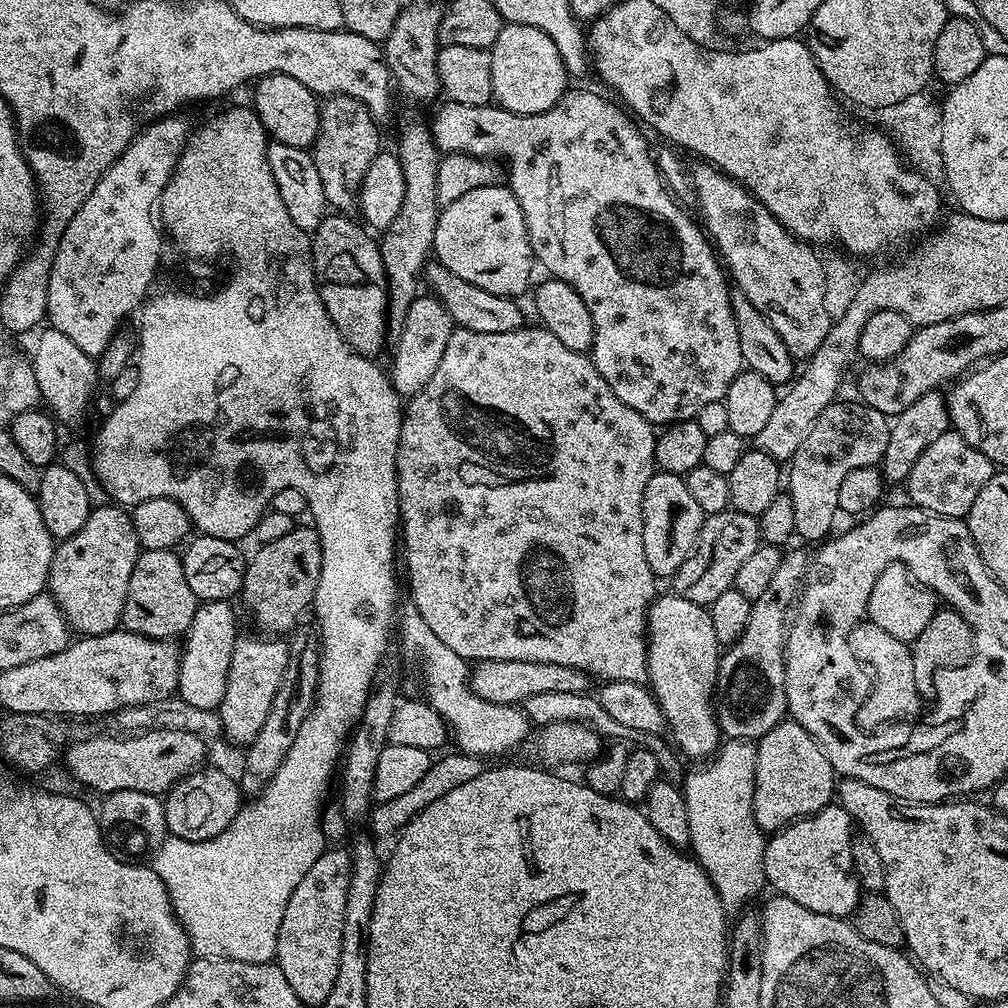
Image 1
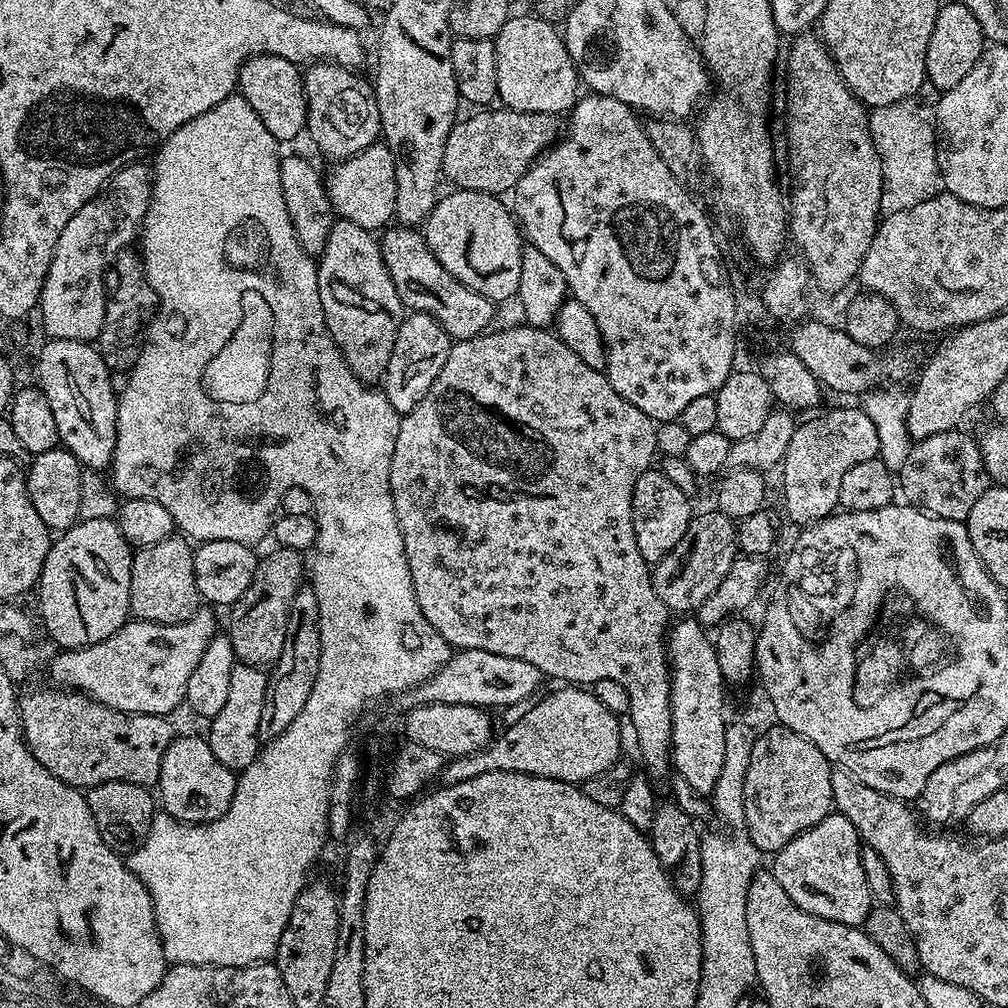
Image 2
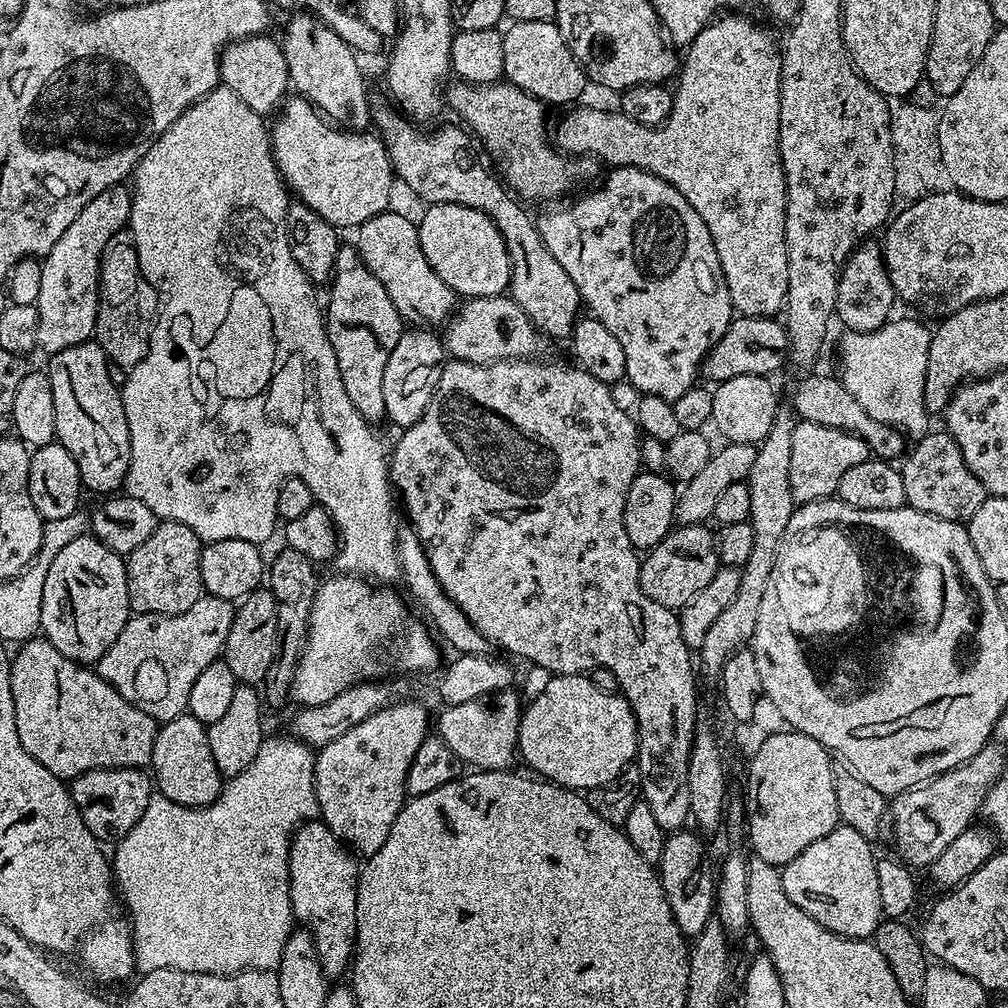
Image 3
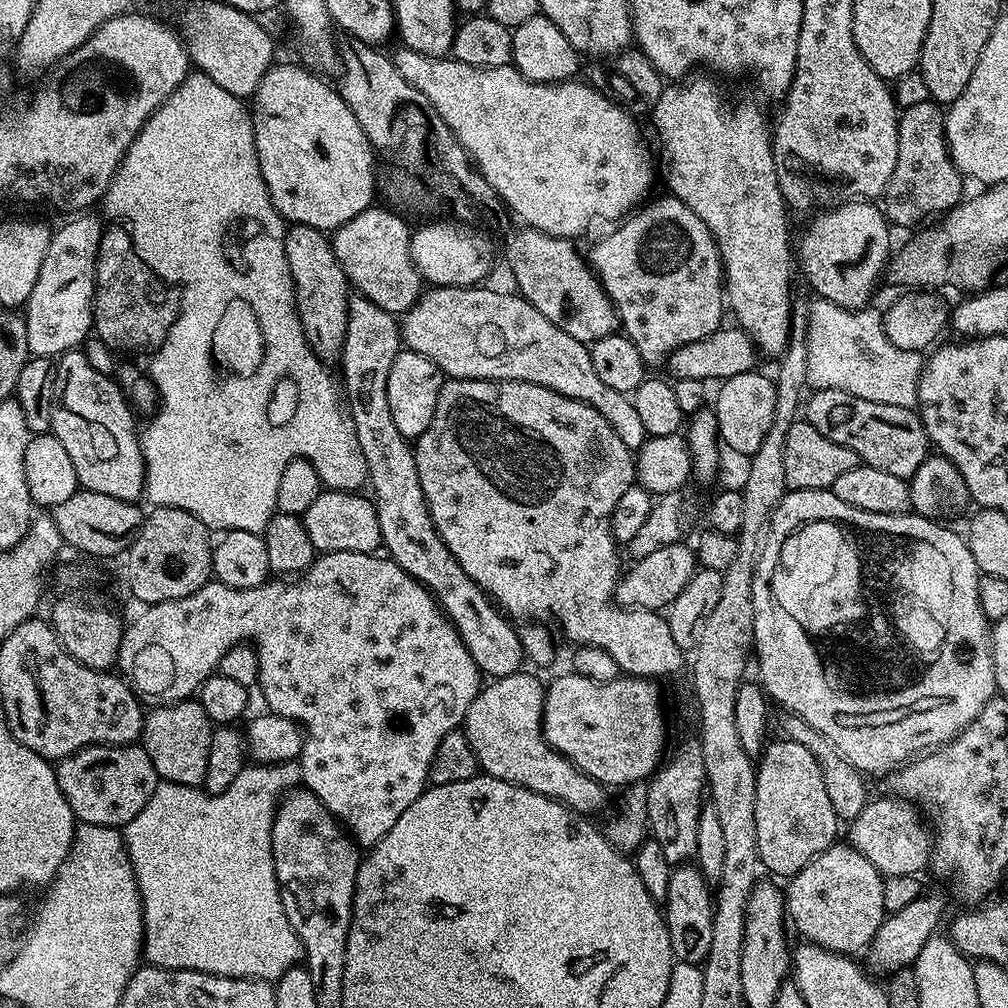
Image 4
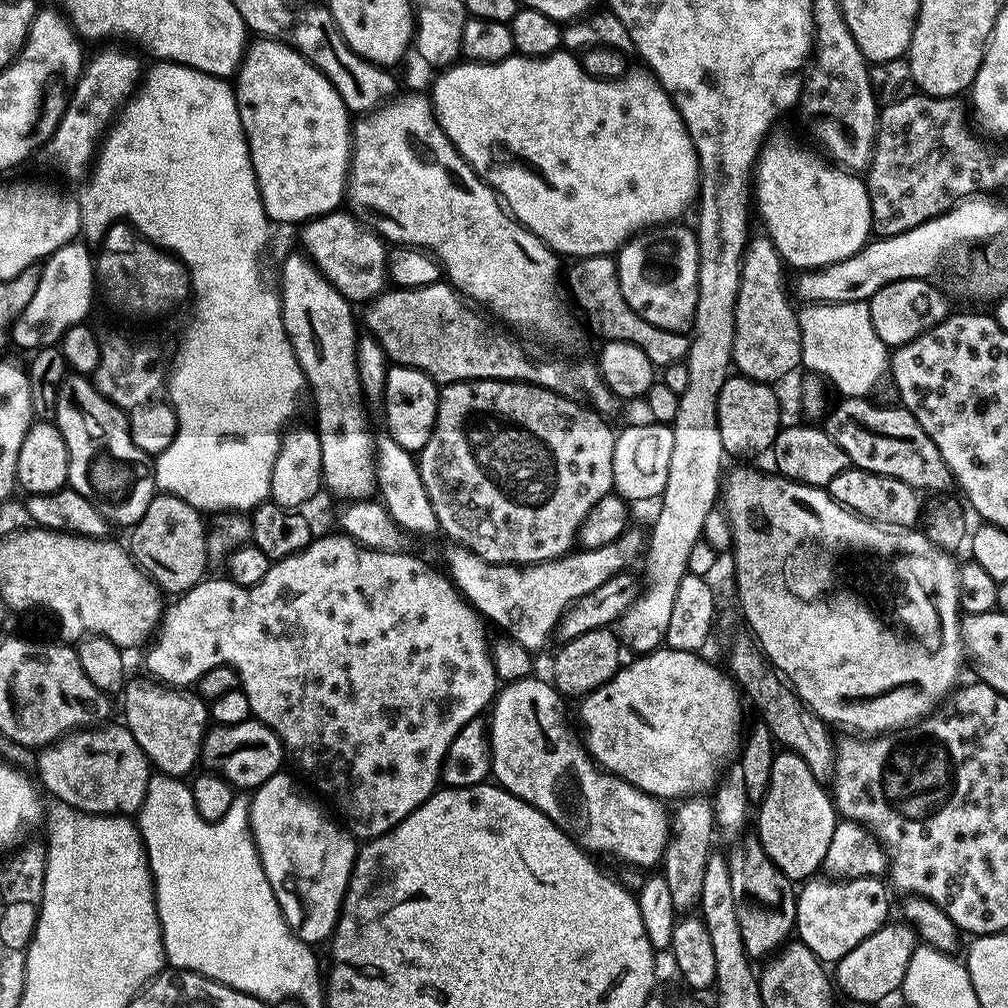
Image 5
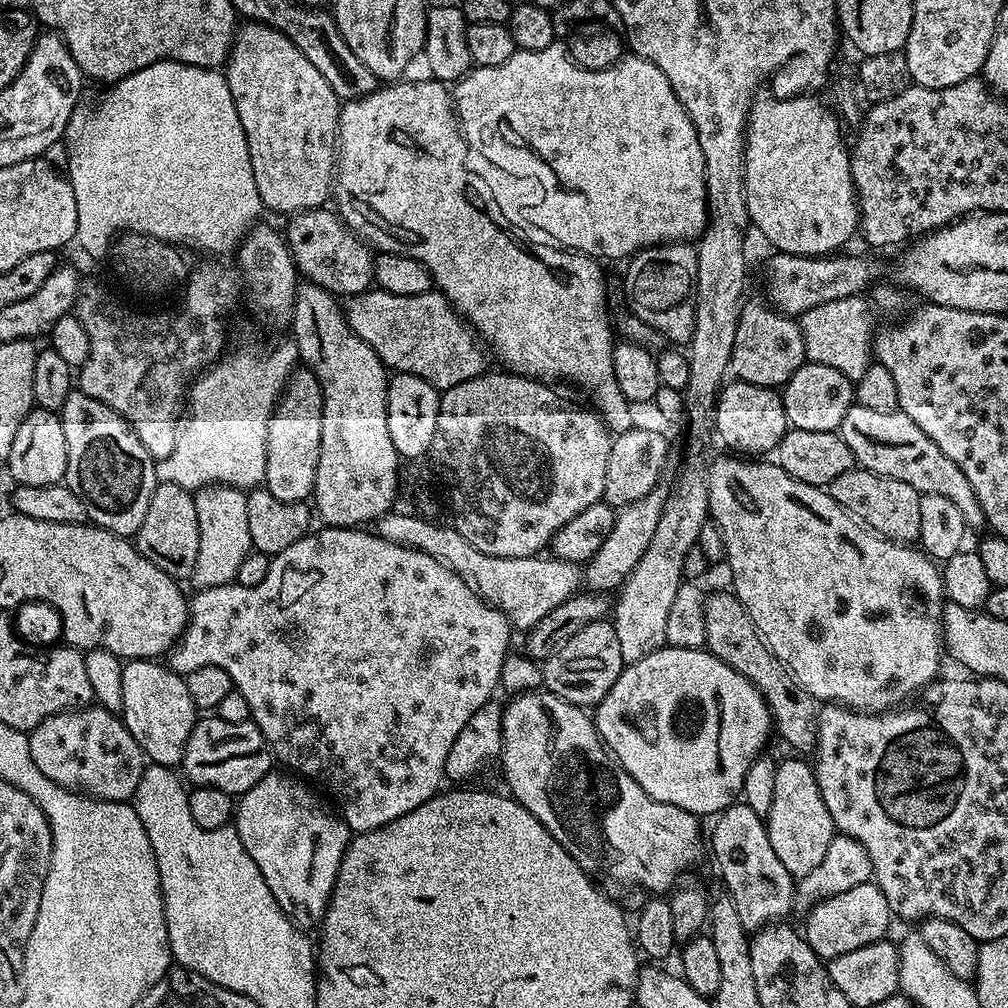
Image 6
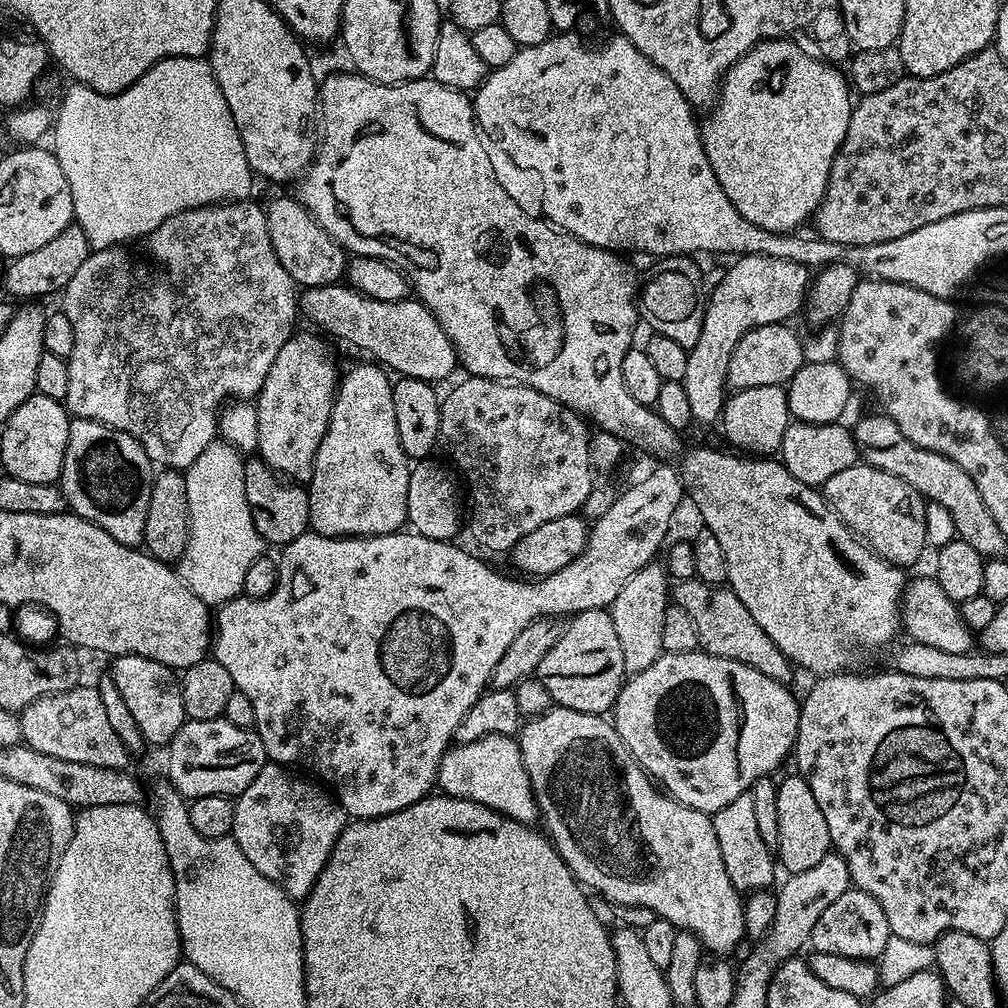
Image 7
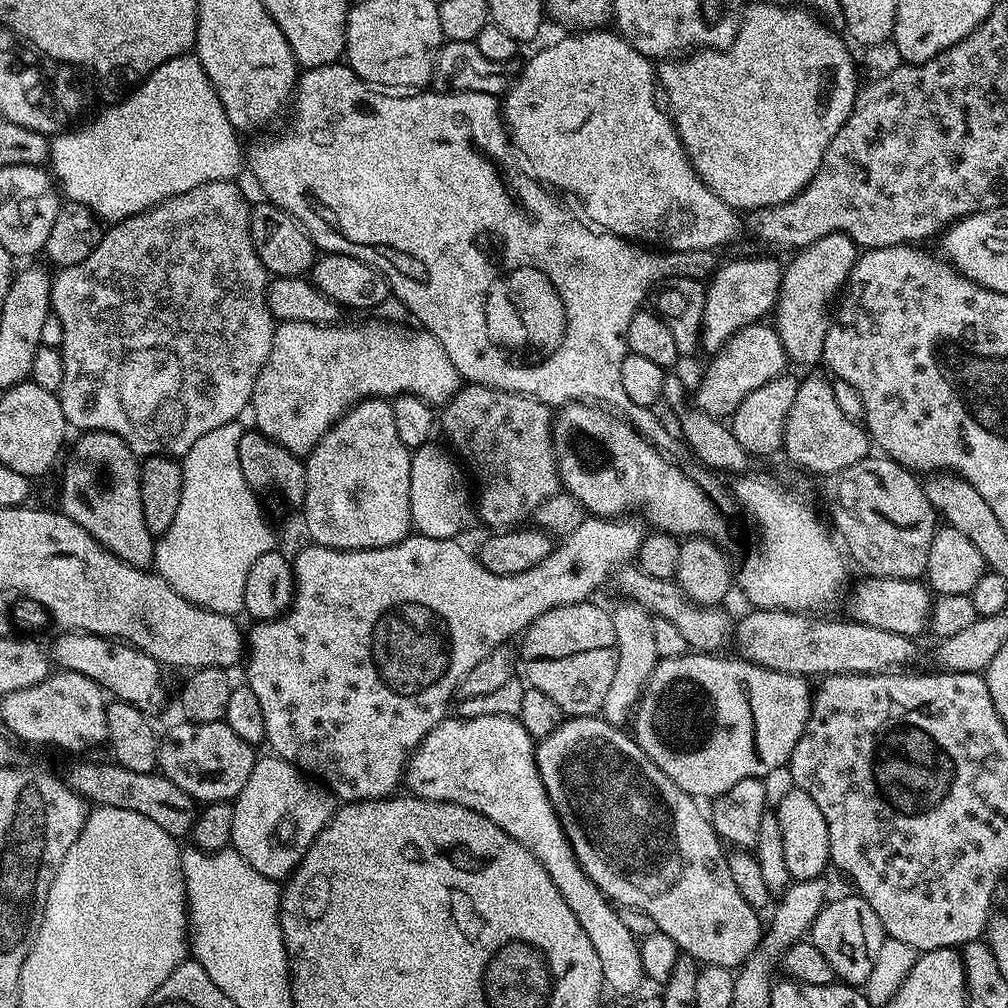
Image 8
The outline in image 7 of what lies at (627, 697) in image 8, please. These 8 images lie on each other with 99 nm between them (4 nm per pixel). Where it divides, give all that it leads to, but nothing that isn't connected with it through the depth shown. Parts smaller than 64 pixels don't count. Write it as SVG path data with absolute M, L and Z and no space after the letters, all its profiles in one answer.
M660 562L642 566L614 598L611 606L614 630L618 633L619 645L622 646L625 673L631 674L654 666L654 662L664 652L662 642L662 622L666 622L666 610L670 603L670 577Z

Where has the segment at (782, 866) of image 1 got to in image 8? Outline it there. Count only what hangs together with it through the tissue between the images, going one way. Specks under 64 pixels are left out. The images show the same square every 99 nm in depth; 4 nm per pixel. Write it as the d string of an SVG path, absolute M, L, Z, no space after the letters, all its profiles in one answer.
M858 894L851 895L841 900L829 899L825 903L824 909L812 921L810 939L818 950L822 950L822 958L830 962L843 983L863 986L874 970L874 962L878 962L878 954L884 952L886 937L882 922L878 922L878 914L874 914L870 902Z

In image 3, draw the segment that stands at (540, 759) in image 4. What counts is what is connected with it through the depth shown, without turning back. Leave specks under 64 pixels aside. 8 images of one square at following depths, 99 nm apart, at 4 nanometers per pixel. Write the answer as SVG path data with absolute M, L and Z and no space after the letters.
M515 691L493 692L491 696L483 696L470 702L461 704L449 704L443 709L444 713L440 717L435 717L435 731L444 739L446 746L458 754L458 758L465 765L471 766L476 770L485 772L499 772L513 767L512 759L515 761L518 756L516 746L516 730L520 726L520 717L522 715L522 700L519 695L515 696Z

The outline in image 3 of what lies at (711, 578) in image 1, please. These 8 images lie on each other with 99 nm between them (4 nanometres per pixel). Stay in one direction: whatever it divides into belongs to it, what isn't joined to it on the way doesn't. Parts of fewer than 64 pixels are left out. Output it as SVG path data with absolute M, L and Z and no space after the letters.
M704 524L676 526L658 546L647 549L640 562L640 585L646 598L654 598L661 606L679 610L686 607L698 590L707 586L719 567L720 555L716 553L713 529Z

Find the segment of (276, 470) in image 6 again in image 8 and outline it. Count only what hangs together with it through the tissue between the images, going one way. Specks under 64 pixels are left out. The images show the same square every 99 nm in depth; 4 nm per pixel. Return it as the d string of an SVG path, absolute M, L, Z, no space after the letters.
M280 322L276 325L276 333L272 339L270 346L270 354L266 358L266 362L262 366L262 370L258 370L258 378L254 382L254 390L252 391L252 402L250 412L256 415L255 427L265 436L274 442L278 442L286 450L290 450L295 456L304 458L311 452L312 447L326 435L339 420L348 413L356 404L360 404L364 400L373 398L395 398L398 396L417 396L422 398L428 404L433 406L443 406L454 398L454 394L460 391L462 387L462 378L458 374L458 370L454 370L454 362L450 362L450 358L446 354L446 350L442 350L442 346L438 342L438 338L434 338L429 332L423 330L415 330L411 332L406 328L394 328L390 324L344 324L345 322L337 322L334 324L315 324L314 322Z

